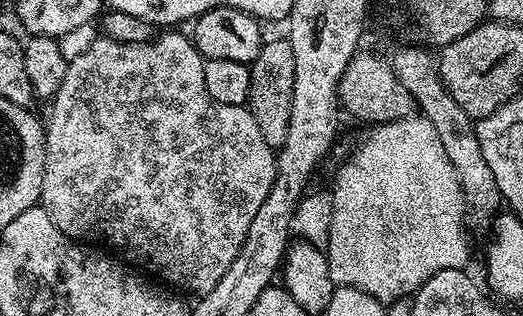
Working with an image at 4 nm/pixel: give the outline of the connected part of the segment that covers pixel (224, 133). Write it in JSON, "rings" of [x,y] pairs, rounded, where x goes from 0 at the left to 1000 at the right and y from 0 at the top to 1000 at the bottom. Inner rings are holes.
{"rings":[[[306,98],[285,139],[233,139],[187,120],[166,161],[132,193],[124,259],[117,259],[117,285],[109,285],[103,316],[96,320],[98,358],[90,380],[86,367],[86,538],[75,630],[94,690],[101,690],[109,728],[124,737],[134,759],[187,778],[218,804],[229,826],[256,842],[268,864],[283,877],[298,873],[289,880],[329,915],[386,930],[407,918],[407,905],[423,892],[430,854],[446,842],[461,791],[461,766],[468,766],[468,741],[476,741],[476,712],[489,687],[491,665],[499,665],[499,639],[514,627],[530,528],[530,481],[514,462],[514,449],[507,449],[478,342],[461,329],[430,335],[409,316],[400,285],[392,285],[388,174],[373,155],[363,111],[348,114],[342,101],[348,98]]]}

